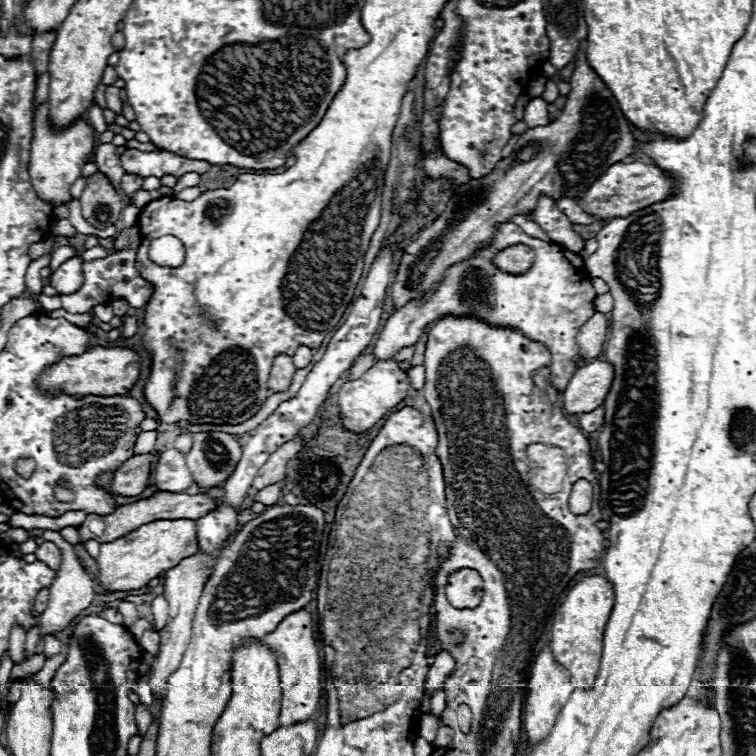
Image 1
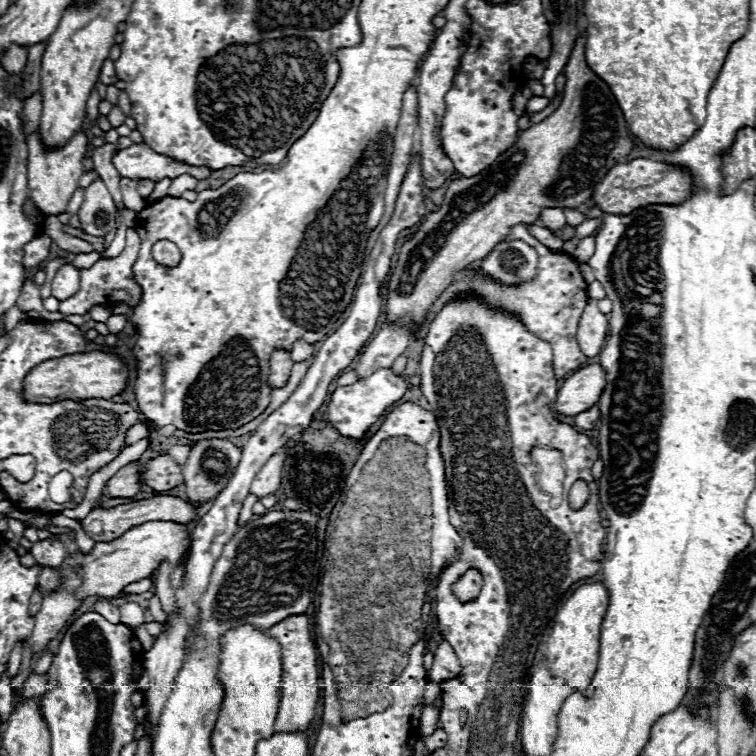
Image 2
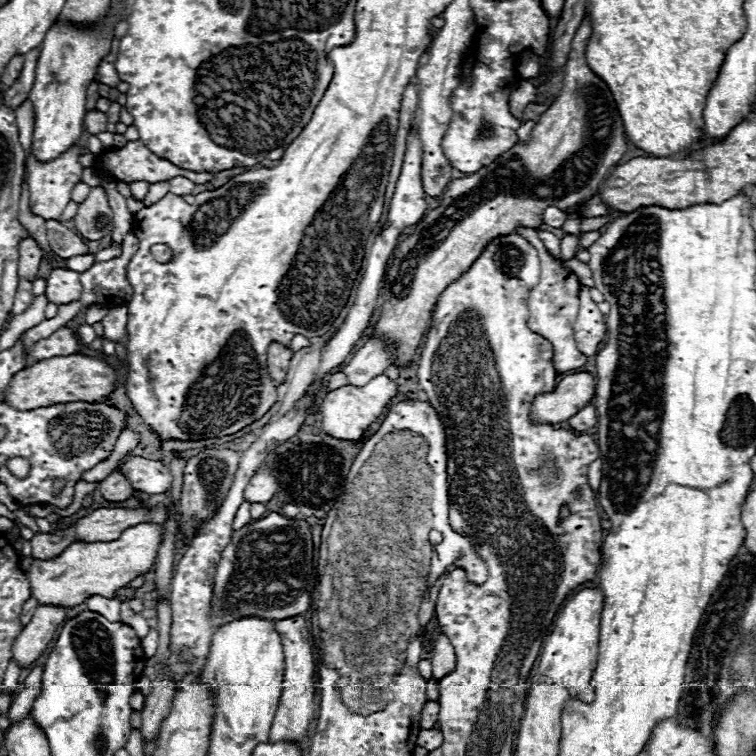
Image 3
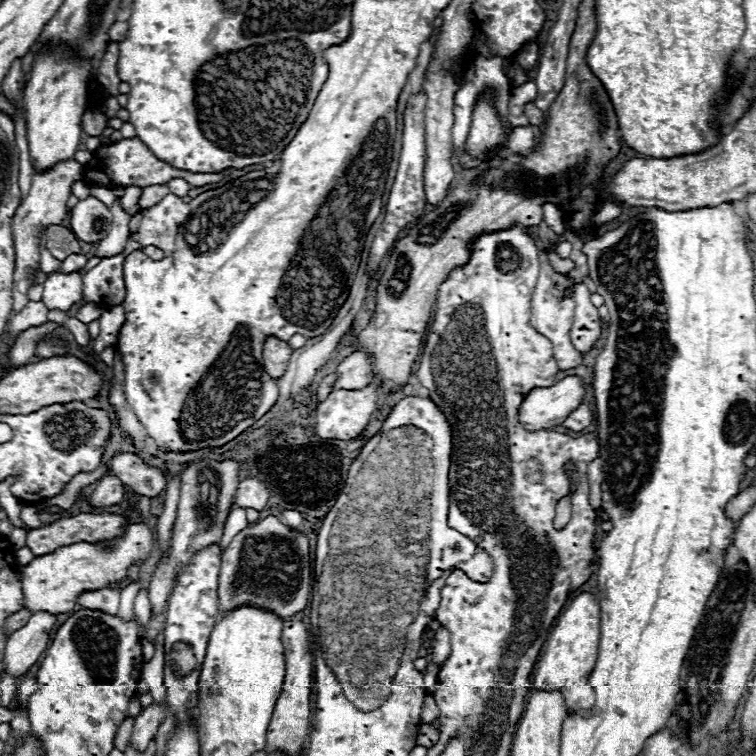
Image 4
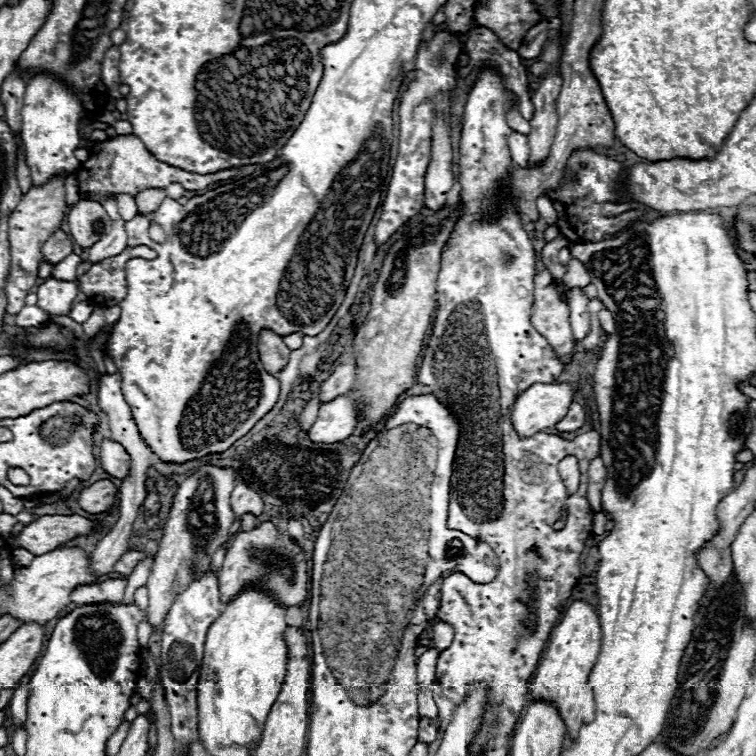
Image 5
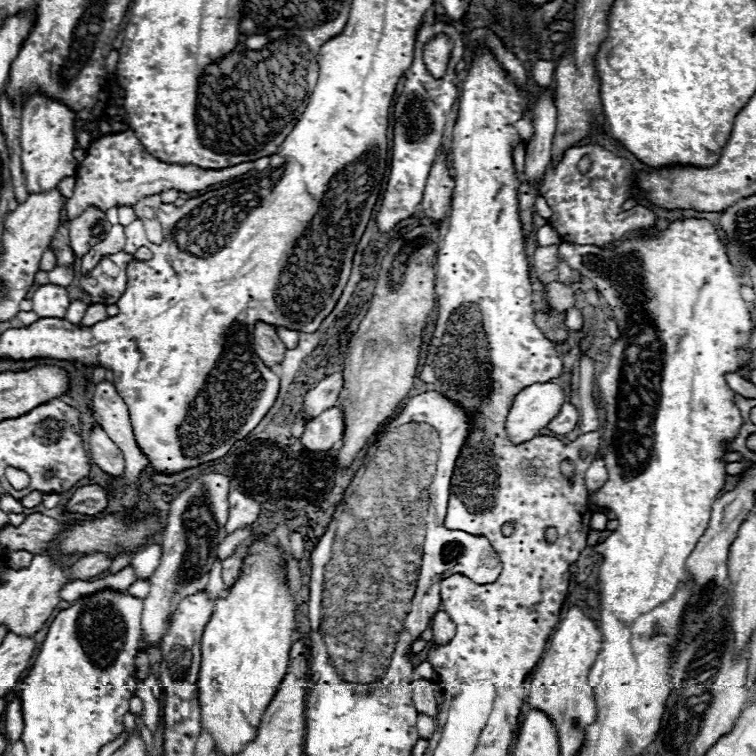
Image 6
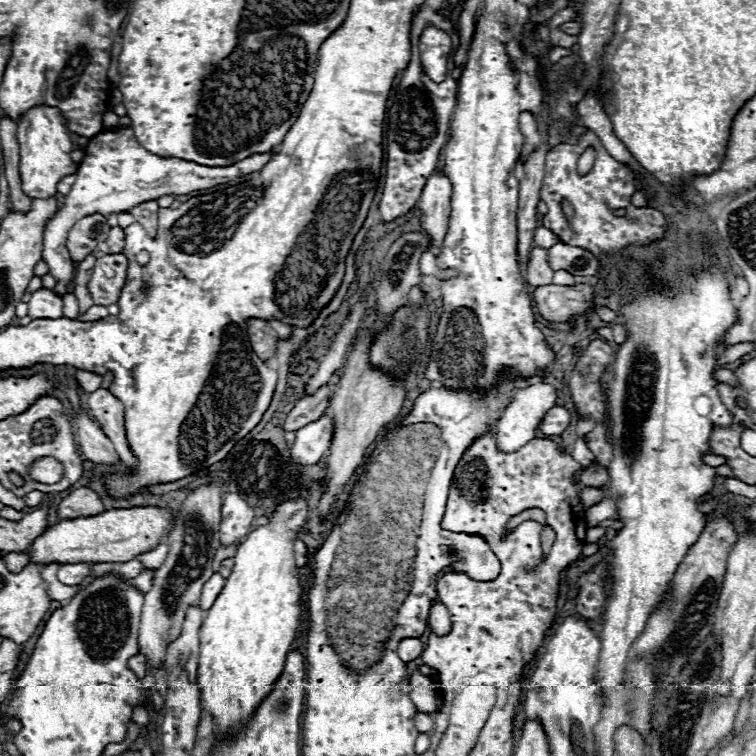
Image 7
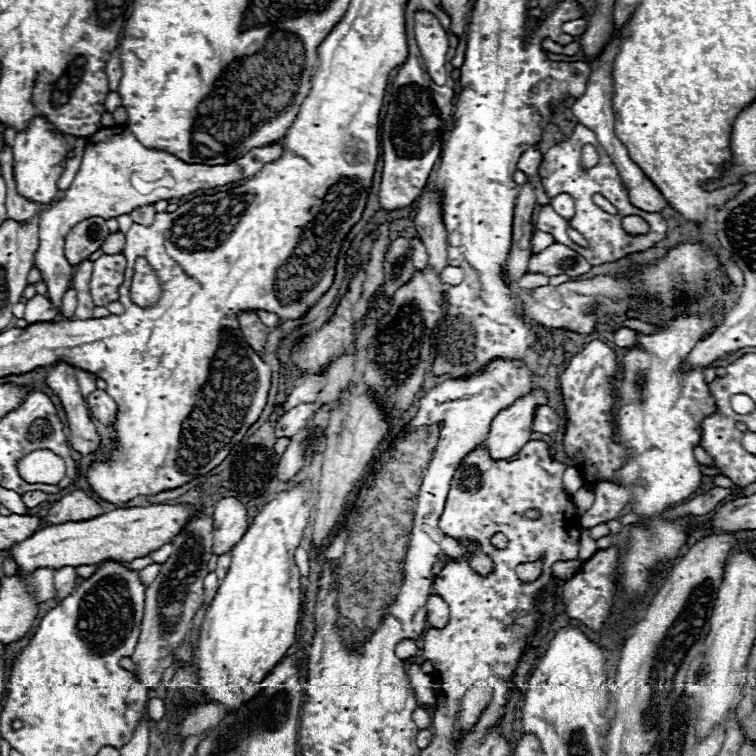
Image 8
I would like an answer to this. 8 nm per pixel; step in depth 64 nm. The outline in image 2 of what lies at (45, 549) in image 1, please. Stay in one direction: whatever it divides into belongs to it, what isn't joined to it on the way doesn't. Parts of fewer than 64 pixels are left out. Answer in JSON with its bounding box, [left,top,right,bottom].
[30,540,66,568]

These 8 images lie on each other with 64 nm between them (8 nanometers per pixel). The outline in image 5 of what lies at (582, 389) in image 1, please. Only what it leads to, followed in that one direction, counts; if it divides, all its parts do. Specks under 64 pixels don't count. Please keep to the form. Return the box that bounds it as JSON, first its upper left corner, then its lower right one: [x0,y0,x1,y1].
[512,382,576,436]

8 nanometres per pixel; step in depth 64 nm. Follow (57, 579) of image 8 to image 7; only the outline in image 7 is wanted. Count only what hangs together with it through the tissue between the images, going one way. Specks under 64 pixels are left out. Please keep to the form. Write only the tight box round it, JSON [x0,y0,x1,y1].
[58,562,94,586]

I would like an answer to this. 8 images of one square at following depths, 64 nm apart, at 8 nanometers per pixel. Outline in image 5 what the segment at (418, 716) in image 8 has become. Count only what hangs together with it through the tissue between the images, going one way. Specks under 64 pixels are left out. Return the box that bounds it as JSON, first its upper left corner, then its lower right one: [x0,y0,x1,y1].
[418,718,438,744]

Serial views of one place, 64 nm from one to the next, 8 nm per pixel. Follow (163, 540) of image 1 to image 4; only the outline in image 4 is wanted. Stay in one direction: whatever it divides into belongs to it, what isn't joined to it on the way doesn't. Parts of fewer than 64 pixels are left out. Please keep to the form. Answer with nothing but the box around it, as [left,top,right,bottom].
[18,522,154,614]

